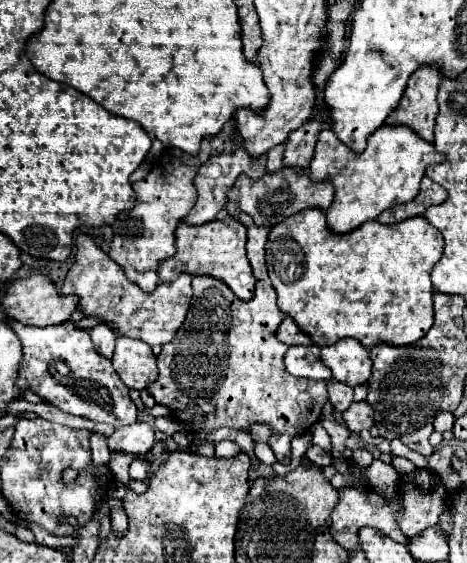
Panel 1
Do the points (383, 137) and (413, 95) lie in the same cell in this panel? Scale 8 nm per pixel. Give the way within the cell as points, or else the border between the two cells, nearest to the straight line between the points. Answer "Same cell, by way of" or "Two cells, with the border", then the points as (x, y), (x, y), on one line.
Two cells, with the border (386, 124), (393, 127), (408, 127), (410, 128), (410, 130), (413, 130), (418, 136), (420, 136), (421, 139), (426, 140), (426, 142), (433, 143)

